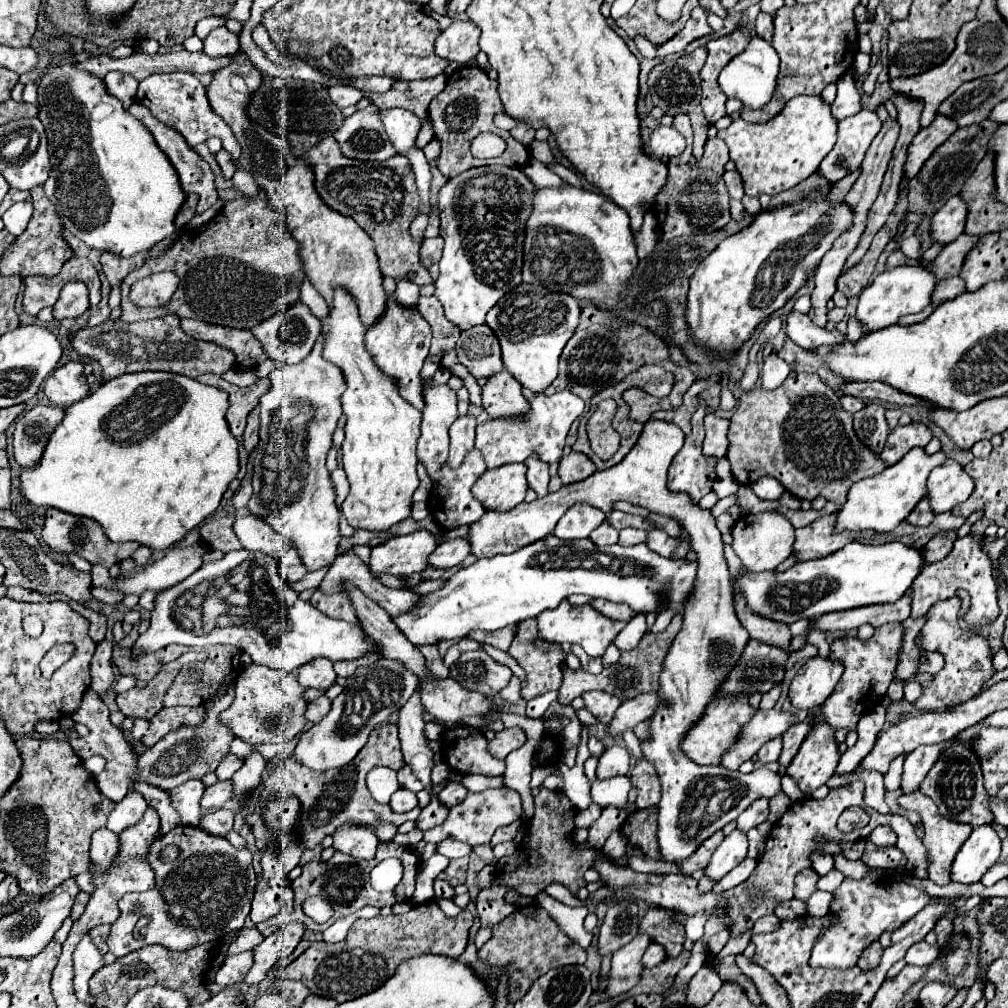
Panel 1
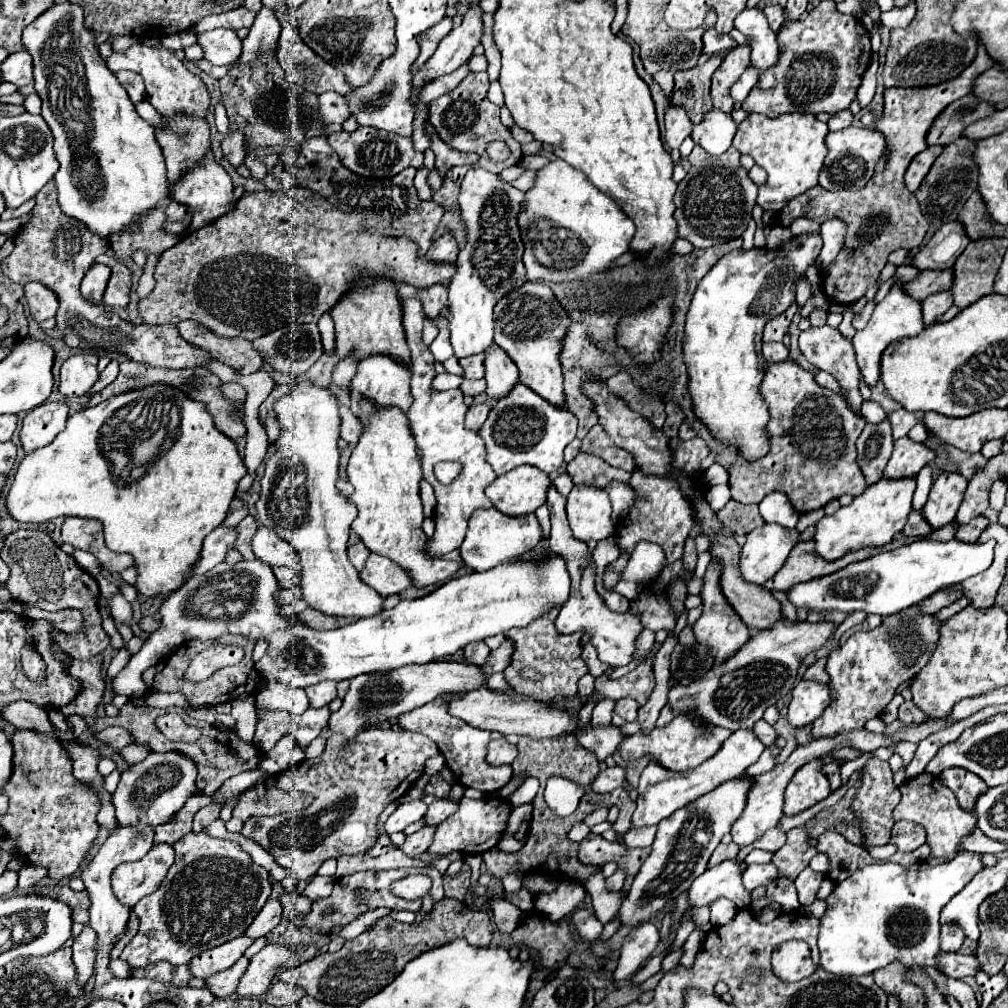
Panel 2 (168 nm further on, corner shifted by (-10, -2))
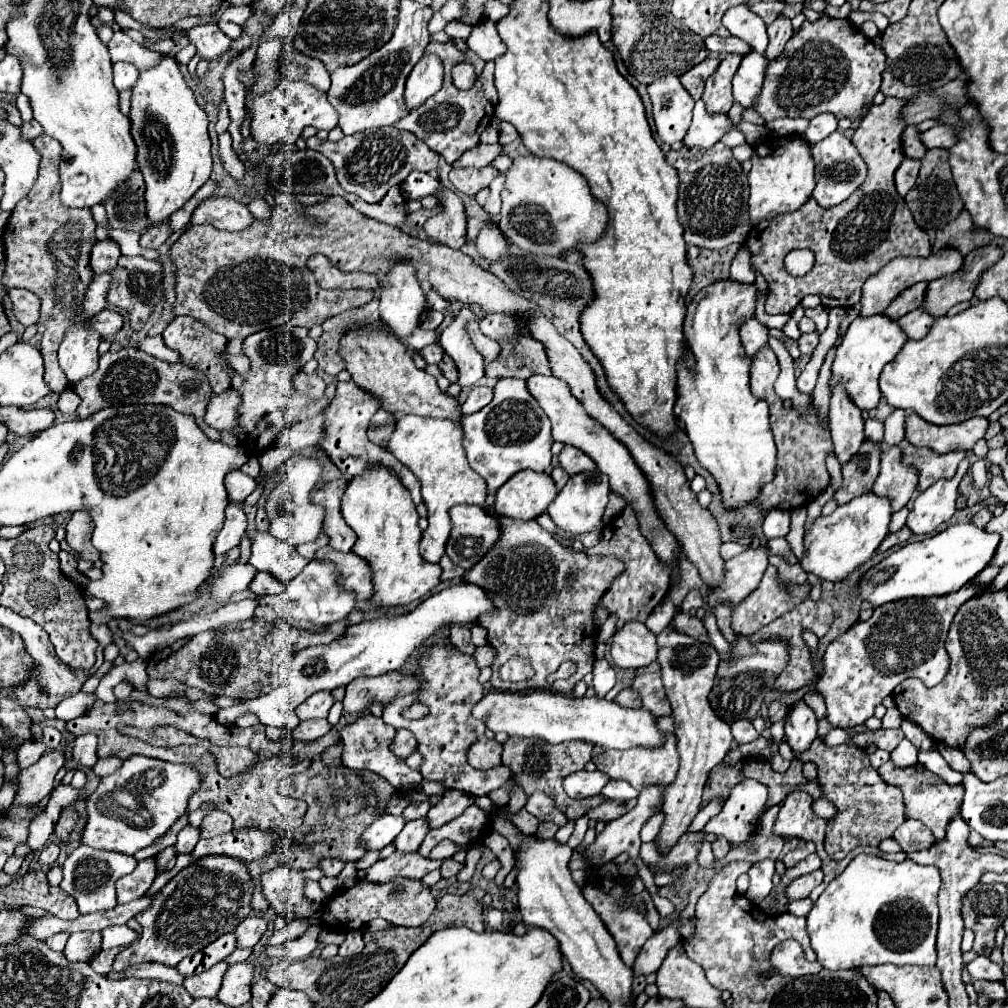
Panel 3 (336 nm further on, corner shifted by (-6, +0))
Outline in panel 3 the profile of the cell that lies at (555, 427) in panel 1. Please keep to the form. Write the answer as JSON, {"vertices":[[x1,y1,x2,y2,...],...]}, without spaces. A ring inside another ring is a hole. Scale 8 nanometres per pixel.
{"vertices":[[502,378,498,380,498,384,494,386,494,398,488,406,484,406,482,410,464,416,464,448,468,452,468,462,472,466,472,470,476,470,480,476,484,476,488,488,492,492,496,492,500,488,500,484,504,484,510,476,514,476,520,470,534,470,534,472,544,472,550,462,552,462,552,428,550,428,550,420,544,414,544,410,540,408,540,404,534,400,534,396,528,392,526,382,524,380,516,380,516,378]]}

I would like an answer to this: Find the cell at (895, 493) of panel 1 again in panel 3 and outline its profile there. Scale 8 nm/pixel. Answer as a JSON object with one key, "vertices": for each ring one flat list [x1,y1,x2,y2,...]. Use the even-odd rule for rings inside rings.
{"vertices":[[866,492,842,506,838,506,832,514,820,516,814,520,810,532,804,538,806,556,800,560,806,572,816,574,820,580,842,580,856,566,870,560,880,542,888,536,888,526,892,520,892,504,886,496,874,496,874,492]]}

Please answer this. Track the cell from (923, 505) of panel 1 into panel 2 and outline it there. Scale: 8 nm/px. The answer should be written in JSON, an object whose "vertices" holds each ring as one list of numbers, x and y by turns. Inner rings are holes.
{"vertices":[[912,512,902,534,904,536,928,536,932,532,932,528,928,526,928,522,924,520,924,516,920,512]]}

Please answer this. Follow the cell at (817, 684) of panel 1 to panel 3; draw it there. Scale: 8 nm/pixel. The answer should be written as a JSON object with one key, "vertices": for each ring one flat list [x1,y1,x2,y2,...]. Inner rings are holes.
{"vertices":[[798,700,788,710,788,718,784,724,784,728,786,728,784,740,790,744,792,750,802,752,816,738,816,724,818,724,818,720,816,720,814,710,808,708,808,704,804,700]]}

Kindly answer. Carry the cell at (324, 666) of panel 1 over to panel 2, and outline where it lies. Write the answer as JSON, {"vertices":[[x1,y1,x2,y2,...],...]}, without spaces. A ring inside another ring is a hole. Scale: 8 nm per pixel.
{"vertices":[[320,682,316,686,308,686,306,688,308,700,310,700,310,708,322,708,328,706,334,698,336,698,336,682]]}

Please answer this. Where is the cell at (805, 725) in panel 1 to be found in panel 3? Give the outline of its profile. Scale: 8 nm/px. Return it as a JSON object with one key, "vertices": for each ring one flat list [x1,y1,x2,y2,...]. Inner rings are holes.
{"vertices":[[972,586,938,596,896,600,876,608,872,618,854,624,848,632,832,640,824,652,824,670,818,676,816,690,826,702,826,720,832,726,854,728,864,724,878,704,910,676,922,678,926,686,938,684,948,668,944,640,956,610,986,586]]}

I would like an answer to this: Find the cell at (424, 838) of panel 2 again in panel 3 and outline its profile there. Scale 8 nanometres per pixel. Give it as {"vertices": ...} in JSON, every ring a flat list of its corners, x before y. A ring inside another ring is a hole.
{"vertices":[[392,852,388,858,378,860,368,870,360,870,358,876,370,882,384,882,384,880,394,880,394,878,416,880,436,868,440,868,440,862,420,856,420,852]]}

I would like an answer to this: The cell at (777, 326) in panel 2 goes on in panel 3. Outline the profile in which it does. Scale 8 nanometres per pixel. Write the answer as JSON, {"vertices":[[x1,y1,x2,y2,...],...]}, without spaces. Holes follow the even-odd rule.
{"vertices":[[886,98,882,104,874,104,852,136,868,164,866,182,854,196,830,208,808,198,800,210,766,220,748,234,746,246,752,254,752,268,762,272,770,288,766,314,792,312,808,294,818,294,826,308,850,308,860,300,864,282,890,260,896,256,930,254,928,234,914,222,910,208,906,214,906,202,894,186,894,172,904,160,902,132,906,122,902,120,902,108,906,108,902,98],[794,248,808,248,816,254,814,268,800,278,790,276,784,268,784,256]]}

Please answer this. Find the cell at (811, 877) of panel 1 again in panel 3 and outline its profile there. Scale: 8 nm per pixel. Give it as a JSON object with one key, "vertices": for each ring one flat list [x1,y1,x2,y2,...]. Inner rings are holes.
{"vertices":[[816,870,816,872,810,872,810,874,804,874,804,876,794,878,794,880,786,886,786,896,788,896,788,900,800,900,800,898,810,896,810,892,822,882,822,878,824,878,822,870]]}

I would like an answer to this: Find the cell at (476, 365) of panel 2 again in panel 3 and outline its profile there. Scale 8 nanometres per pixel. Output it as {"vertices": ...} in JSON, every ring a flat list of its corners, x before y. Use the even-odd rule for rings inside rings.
{"vertices":[[446,354,446,360,442,360,442,364,438,364,440,366,440,370,442,370,442,374,450,380,450,382,456,382,458,380,458,368,456,368,456,364,454,364,454,360]]}

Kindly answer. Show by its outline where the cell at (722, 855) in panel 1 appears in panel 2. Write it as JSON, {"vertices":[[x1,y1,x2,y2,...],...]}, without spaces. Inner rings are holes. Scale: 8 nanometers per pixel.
{"vertices":[[728,860,722,862,720,866,708,868,702,876,698,876,692,884,692,888,688,890,688,910,684,912,682,918,688,918,694,922,694,912,704,906,704,904,712,904,716,898,724,896,728,900,732,900,738,908,750,906,750,892,744,888,742,884,742,874,740,874,740,862]]}

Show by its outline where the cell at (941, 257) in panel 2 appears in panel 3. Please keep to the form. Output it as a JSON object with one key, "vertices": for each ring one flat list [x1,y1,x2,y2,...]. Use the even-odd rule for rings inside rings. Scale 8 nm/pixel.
{"vertices":[[950,246,948,248,942,248,940,252,936,254,930,254,926,258,920,258,920,256,900,256,900,258,894,258,890,264,886,264,886,268,882,268,878,274,874,274,870,280,866,280,864,288,862,288,862,310,860,314,862,316,872,316,874,312,884,312,884,308,902,292,906,290,908,286,914,286,922,280,930,282,934,278,940,278,940,276,946,276,946,274,954,274,958,270,958,266,962,266,962,254,958,250,952,250]]}

